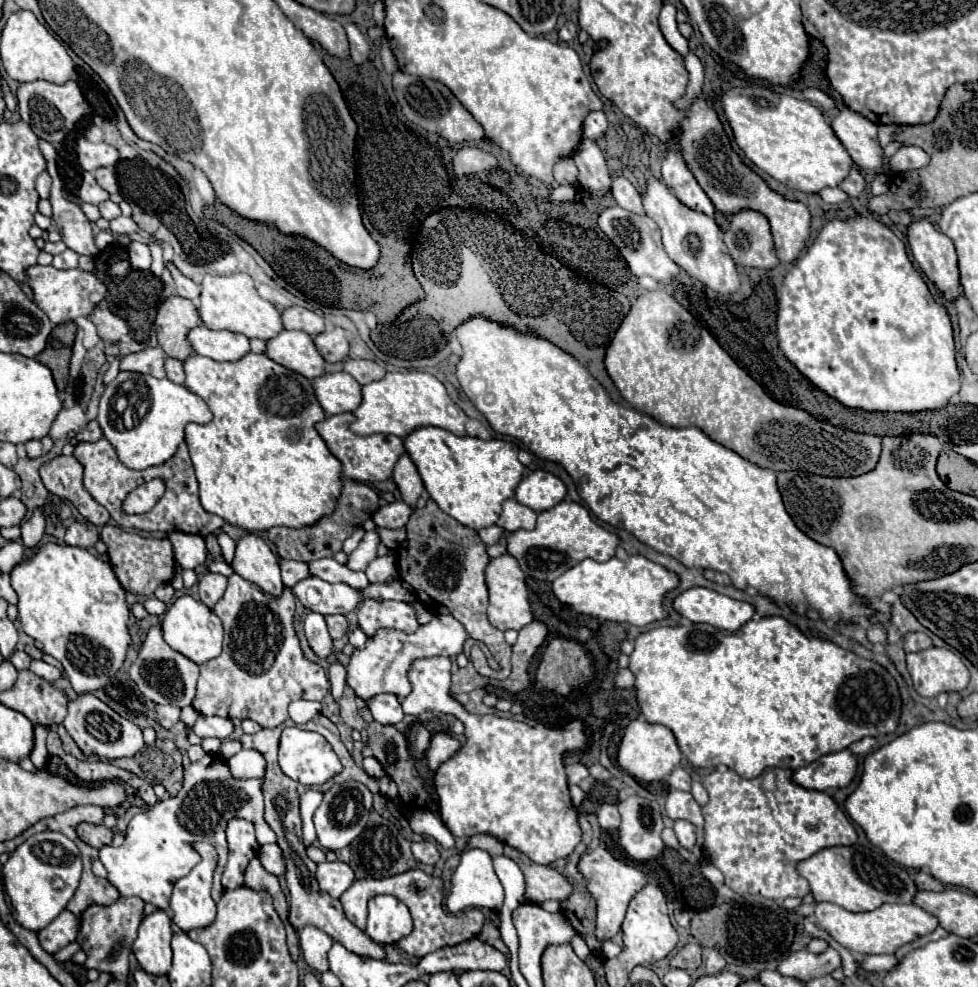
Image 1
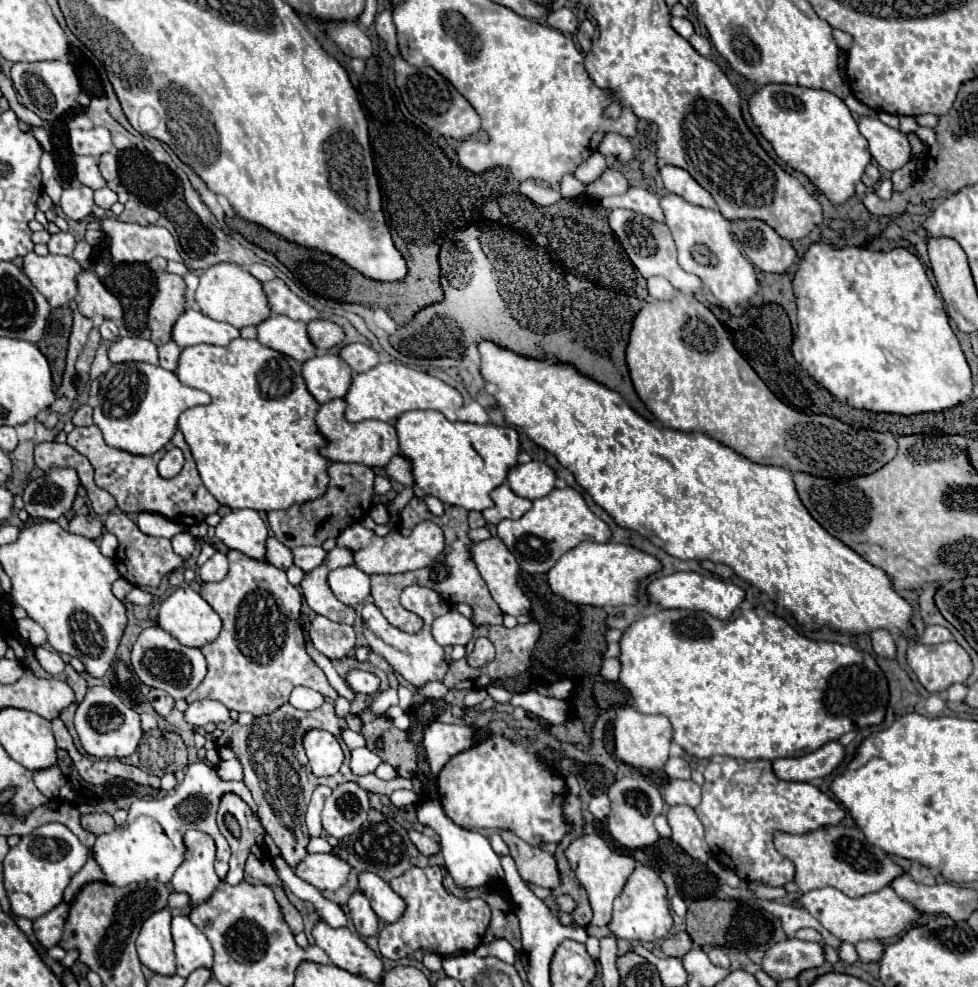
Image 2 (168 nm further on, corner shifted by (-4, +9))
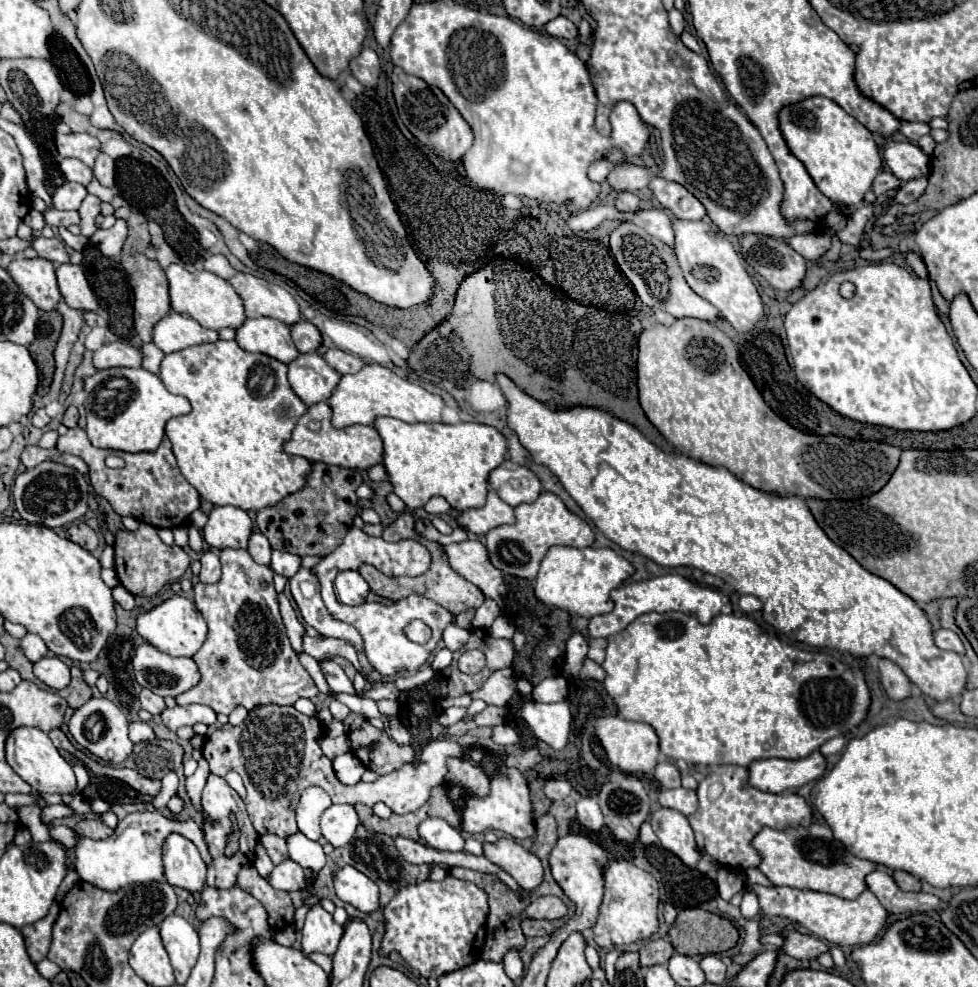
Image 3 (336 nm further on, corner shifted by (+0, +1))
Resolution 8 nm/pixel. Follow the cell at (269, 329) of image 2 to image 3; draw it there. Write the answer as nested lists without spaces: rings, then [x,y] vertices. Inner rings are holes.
[[[247,318],[235,330],[235,342],[247,352],[261,352],[285,364],[299,356],[291,342],[289,326],[275,318]]]

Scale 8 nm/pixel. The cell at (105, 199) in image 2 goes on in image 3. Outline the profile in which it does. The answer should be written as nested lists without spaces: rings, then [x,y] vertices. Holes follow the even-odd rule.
[[[87,194],[85,196],[85,200],[83,200],[83,204],[81,204],[81,208],[77,210],[79,212],[79,216],[81,216],[81,234],[86,238],[91,238],[91,236],[96,231],[95,226],[95,218],[101,214],[101,210],[99,210],[99,198],[97,196],[93,196],[93,194]]]

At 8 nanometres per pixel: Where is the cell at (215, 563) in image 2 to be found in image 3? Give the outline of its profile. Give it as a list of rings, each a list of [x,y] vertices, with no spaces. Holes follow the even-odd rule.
[[[213,550],[203,552],[201,554],[201,574],[199,574],[199,580],[207,582],[207,584],[213,584],[219,578],[221,578],[221,562],[219,562],[217,552],[213,552]]]

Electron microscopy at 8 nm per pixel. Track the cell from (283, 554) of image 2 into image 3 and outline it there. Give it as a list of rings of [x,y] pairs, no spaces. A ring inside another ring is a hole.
[[[253,532],[253,534],[251,534],[247,552],[251,554],[251,558],[253,558],[257,564],[269,566],[269,560],[271,560],[271,546],[269,546],[269,540],[267,540],[261,532]]]

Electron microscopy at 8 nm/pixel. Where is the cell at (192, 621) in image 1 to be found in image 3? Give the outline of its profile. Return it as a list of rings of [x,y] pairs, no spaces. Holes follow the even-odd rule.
[[[171,596],[149,612],[137,616],[137,632],[157,650],[163,650],[169,656],[187,656],[191,658],[207,638],[207,624],[193,600],[185,596]]]

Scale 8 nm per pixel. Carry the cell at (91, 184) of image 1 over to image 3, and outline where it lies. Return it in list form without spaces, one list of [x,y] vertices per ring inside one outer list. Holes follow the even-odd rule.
[[[63,158],[63,160],[59,162],[59,168],[61,168],[61,172],[63,172],[63,176],[65,176],[67,180],[79,182],[79,184],[83,184],[83,186],[87,186],[87,184],[91,182],[91,178],[93,178],[91,168],[85,166],[83,162],[79,162],[77,158]]]

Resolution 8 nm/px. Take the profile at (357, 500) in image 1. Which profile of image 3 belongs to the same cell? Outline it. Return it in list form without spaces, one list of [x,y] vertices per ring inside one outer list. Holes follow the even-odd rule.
[[[313,462],[311,474],[305,478],[303,490],[287,496],[275,506],[259,510],[257,526],[267,536],[271,548],[275,550],[289,552],[295,556],[307,556],[307,554],[327,556],[343,542],[345,532],[353,526],[353,518],[357,514],[355,490],[361,482],[363,478],[357,470]],[[339,480],[341,480],[341,500],[339,500]]]

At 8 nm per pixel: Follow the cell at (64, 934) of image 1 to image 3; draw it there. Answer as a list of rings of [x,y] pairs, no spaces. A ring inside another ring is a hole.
[[[55,902],[45,918],[41,918],[35,924],[29,924],[29,926],[21,928],[21,934],[25,938],[25,946],[27,946],[27,954],[29,954],[31,962],[35,962],[35,964],[41,962],[49,952],[51,928],[53,928],[53,924],[57,920],[57,912],[59,912],[59,904]]]

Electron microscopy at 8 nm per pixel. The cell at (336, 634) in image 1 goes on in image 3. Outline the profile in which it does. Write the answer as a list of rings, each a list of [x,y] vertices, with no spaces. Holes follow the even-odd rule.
[[[301,568],[291,580],[289,580],[291,594],[301,610],[301,616],[305,624],[313,626],[321,636],[327,638],[341,638],[345,642],[351,642],[357,652],[363,652],[363,640],[361,634],[351,626],[341,620],[331,618],[327,608],[321,604],[321,594],[319,594],[319,580],[313,576],[311,570]]]

